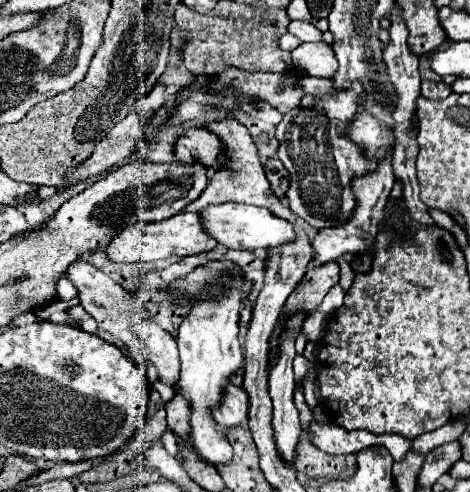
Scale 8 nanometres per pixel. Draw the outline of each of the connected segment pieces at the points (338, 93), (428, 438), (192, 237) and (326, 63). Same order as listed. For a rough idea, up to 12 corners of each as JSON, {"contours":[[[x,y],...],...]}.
{"contours":[[[360,81],[304,95],[274,133],[288,205],[318,231],[356,209],[376,171],[348,137]],[[432,433],[412,441],[412,451],[426,455],[432,447]],[[194,213],[120,229],[114,263],[186,257],[216,247]],[[324,41],[292,51],[294,67],[310,77],[334,79],[334,51]]]}

